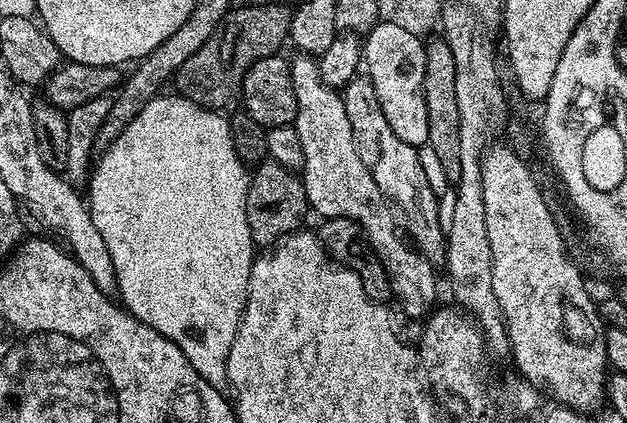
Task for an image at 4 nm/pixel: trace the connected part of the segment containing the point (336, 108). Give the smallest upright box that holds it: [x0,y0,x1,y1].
[290,53,438,320]

